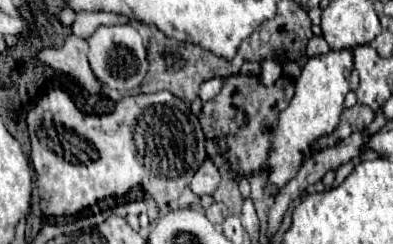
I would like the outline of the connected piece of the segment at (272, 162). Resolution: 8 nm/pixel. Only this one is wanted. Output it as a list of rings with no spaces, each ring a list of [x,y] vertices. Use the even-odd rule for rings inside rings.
[[[331,50],[321,56],[309,58],[303,66],[299,78],[295,80],[295,96],[287,110],[279,114],[279,126],[273,140],[273,150],[269,156],[269,176],[267,190],[277,192],[281,186],[293,178],[293,174],[303,164],[303,150],[307,150],[319,136],[331,134],[343,112],[343,100],[349,92],[349,74],[353,70],[351,50]]]

